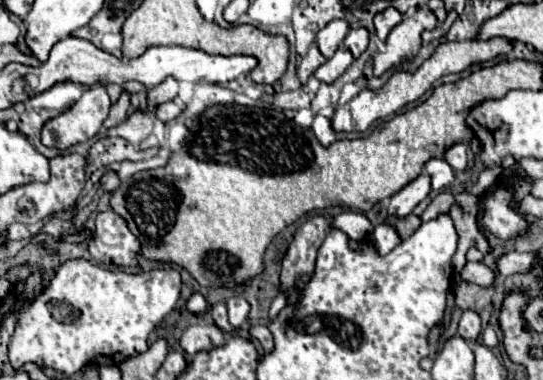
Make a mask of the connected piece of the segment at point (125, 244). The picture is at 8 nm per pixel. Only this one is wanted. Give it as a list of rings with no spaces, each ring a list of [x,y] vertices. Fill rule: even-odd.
[[[105,211],[95,219],[95,230],[87,243],[87,249],[101,265],[137,267],[141,243],[129,231],[127,221],[121,215]]]

